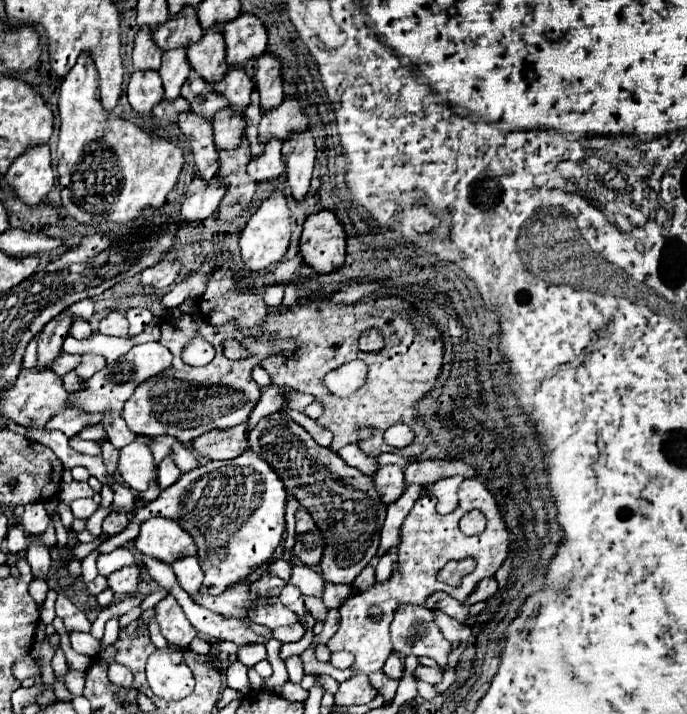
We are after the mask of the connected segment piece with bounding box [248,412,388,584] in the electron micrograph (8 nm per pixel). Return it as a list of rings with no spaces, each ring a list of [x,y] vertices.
[[[284,412],[262,418],[250,430],[248,442],[250,448],[266,458],[280,474],[284,486],[288,486],[288,494],[298,498],[312,518],[316,518],[316,524],[326,538],[324,556],[320,560],[322,578],[330,584],[352,584],[378,550],[380,530],[388,508],[380,494],[376,494],[372,478],[342,462],[330,448],[316,444],[310,434]]]

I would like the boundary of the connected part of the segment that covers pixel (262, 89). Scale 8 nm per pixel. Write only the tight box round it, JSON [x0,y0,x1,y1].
[246,52,284,110]

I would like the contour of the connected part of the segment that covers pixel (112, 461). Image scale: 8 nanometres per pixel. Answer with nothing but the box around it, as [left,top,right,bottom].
[102,442,118,478]

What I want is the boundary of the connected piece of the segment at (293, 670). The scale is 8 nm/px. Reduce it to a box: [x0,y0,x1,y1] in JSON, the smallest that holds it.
[286,655,304,684]

